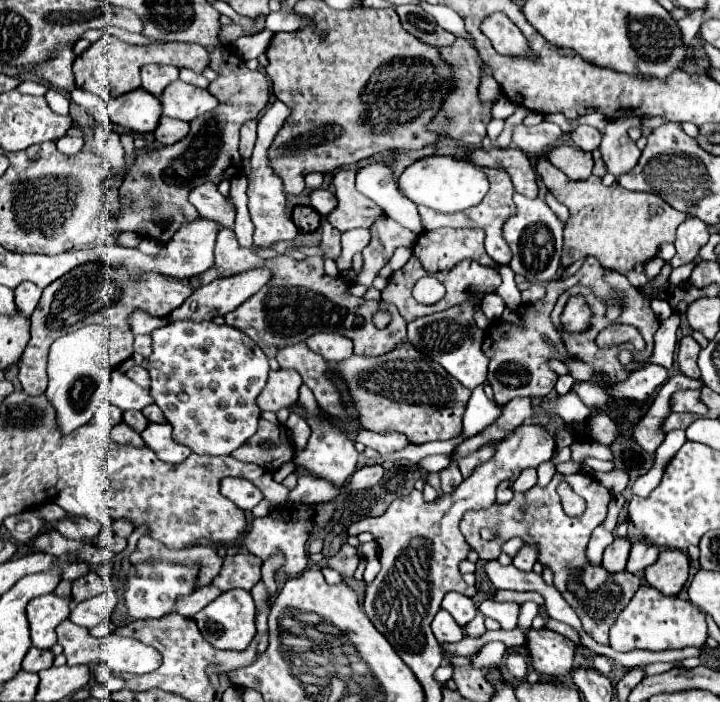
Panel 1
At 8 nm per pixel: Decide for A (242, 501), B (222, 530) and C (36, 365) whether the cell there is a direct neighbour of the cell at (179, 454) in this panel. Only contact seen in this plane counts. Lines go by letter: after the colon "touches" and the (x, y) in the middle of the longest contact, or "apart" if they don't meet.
A: apart
B: touches (164, 460)
C: apart

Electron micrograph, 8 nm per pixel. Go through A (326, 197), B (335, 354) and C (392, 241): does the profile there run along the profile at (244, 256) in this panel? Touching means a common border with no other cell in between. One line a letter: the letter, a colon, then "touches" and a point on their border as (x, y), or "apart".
A: apart
B: touches (335, 332)
C: touches (370, 299)

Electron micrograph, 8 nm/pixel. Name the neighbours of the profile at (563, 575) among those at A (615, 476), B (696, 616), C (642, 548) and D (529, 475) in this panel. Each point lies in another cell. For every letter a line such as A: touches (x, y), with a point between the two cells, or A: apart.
A: touches (603, 485)
B: touches (621, 611)
C: touches (632, 572)
D: touches (526, 490)

